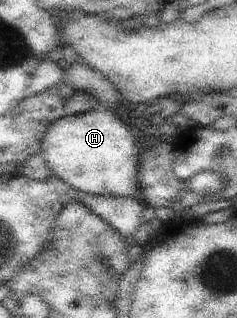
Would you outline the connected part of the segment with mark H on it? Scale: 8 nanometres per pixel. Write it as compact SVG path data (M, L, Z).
M97 106L81 114L65 115L45 132L41 153L53 175L78 192L101 196L139 197L141 147L131 130L114 113Z

